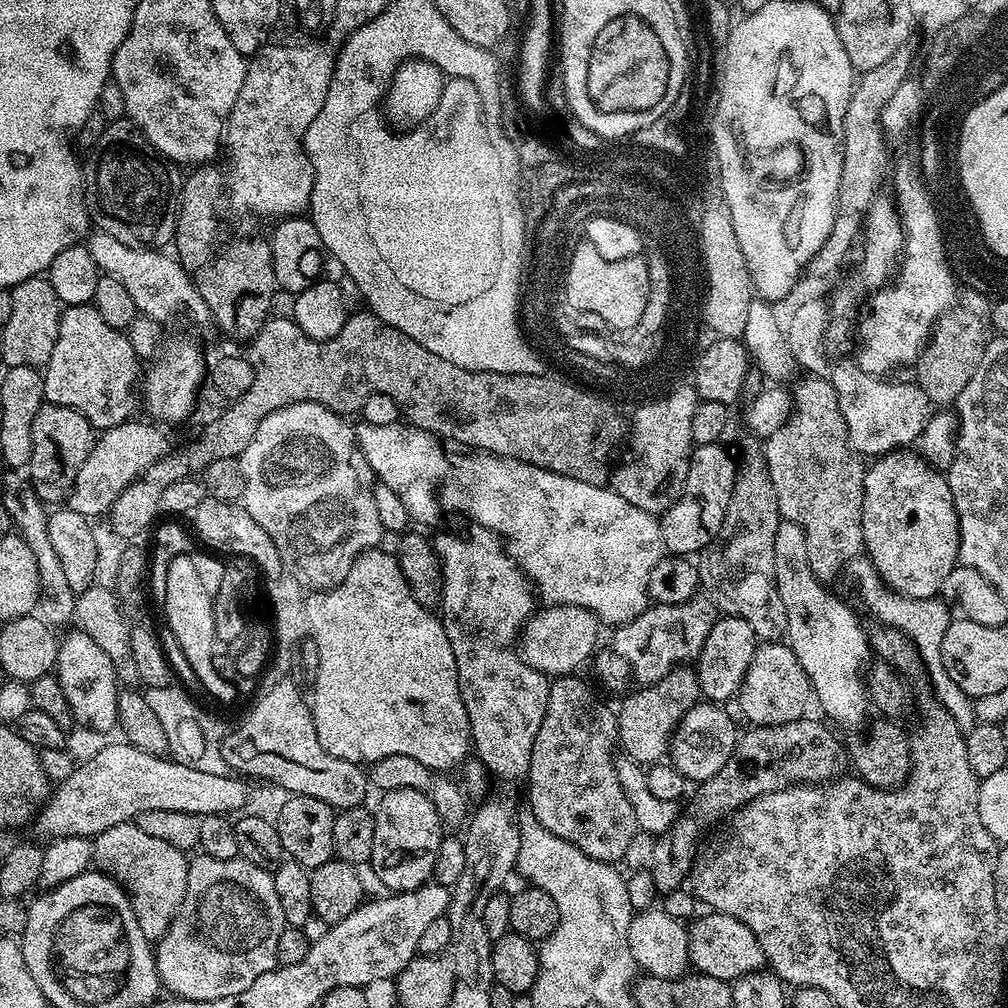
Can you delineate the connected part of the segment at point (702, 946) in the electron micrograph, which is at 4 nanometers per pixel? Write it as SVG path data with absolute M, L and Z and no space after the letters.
M711 910L703 914L705 916L697 915L688 928L688 962L699 975L731 982L765 967L764 951L758 946L758 938L754 938L738 918Z

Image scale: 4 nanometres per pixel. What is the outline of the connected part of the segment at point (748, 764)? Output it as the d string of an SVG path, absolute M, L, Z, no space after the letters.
M801 718L794 722L782 722L781 724L758 724L749 727L748 733L741 735L736 742L736 749L730 754L726 766L718 770L710 778L699 781L687 801L686 807L677 816L676 821L668 829L661 832L654 842L654 854L650 857L650 866L647 872L654 878L654 886L657 893L665 894L679 889L681 885L689 879L692 865L698 859L696 843L700 840L700 835L707 830L711 824L716 824L720 819L731 817L739 808L745 808L754 798L762 794L777 792L783 788L792 788L796 784L827 784L829 780L843 777L847 768L850 768L850 756L840 745L840 740L835 736L837 733L823 719L808 720Z

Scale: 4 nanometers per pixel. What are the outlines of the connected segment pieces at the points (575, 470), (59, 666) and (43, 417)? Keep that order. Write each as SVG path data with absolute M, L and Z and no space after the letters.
M368 310L349 315L342 330L329 340L310 338L310 334L302 331L293 319L269 318L247 341L246 348L250 366L254 366L254 383L250 390L246 390L242 398L231 401L228 409L221 416L214 417L189 444L182 445L177 452L176 449L169 451L163 460L150 466L146 474L139 476L133 484L126 486L126 490L122 490L122 494L118 494L118 502L114 502L110 513L110 528L125 542L135 541L135 536L142 535L148 527L151 529L157 523L156 515L162 512L162 493L168 489L170 482L178 482L187 476L199 477L204 468L210 466L210 462L218 462L218 458L238 458L246 446L250 446L250 438L254 438L254 430L258 430L266 414L274 414L274 410L282 410L282 406L294 406L298 402L314 402L332 412L356 414L370 394L390 394L390 398L398 402L401 417L411 427L433 432L441 441L457 440L468 447L465 449L509 456L599 488L609 483L614 471L612 455L620 439L626 436L625 417L623 420L606 401L599 400L604 398L595 391L552 383L547 378L538 378L535 370L530 374L475 372L454 366L454 362L446 362L446 358L438 358L438 354L426 350L426 346L418 346L414 338L382 322Z
M73 630L59 643L54 675L62 686L62 694L66 694L73 721L96 732L106 732L110 729L113 731L118 722L116 715L122 688L116 679L116 671L110 663L110 658L106 658L105 652L94 643L94 638L79 630Z
M47 402L40 407L38 414L34 414L32 453L26 469L27 475L32 475L30 486L39 500L48 506L60 506L67 501L78 478L78 470L82 462L86 462L86 454L90 454L96 438L92 423L78 410Z

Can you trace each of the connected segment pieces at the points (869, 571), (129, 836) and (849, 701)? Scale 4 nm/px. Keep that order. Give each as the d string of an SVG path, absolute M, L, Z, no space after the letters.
M866 554L855 556L847 563L842 573L843 580L846 585L854 587L861 604L877 619L879 625L898 630L915 646L916 653L920 655L923 675L925 677L928 675L928 680L932 683L930 685L932 695L948 711L950 718L954 718L958 728L967 735L978 723L974 700L951 680L942 658L943 638L946 636L948 624L954 619L953 613L948 613L949 605L935 596L918 598L893 592L877 574L876 567Z
M134 822L110 826L92 840L92 858L95 867L111 876L123 888L132 903L134 918L142 926L142 934L150 942L163 936L184 897L189 857L167 842L146 834Z
M781 519L778 530L774 534L774 582L778 586L778 598L782 598L782 606L786 606L786 622L788 623L786 643L798 658L804 673L808 675L810 692L815 703L816 700L820 703L821 710L825 712L823 715L837 729L858 727L867 718L868 712L870 713L864 673L870 660L869 633L866 628L864 632L859 618L852 613L851 606L826 589L829 587L817 579L810 570L810 558L806 558L802 526L786 519Z

